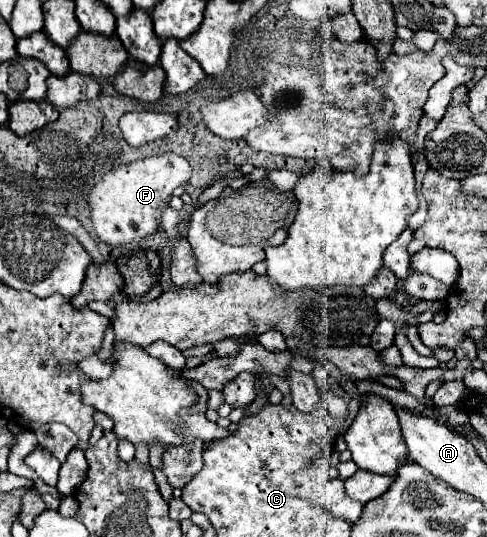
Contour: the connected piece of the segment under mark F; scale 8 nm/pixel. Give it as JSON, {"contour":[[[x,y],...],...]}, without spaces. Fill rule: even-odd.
{"contour":[[[161,154],[145,160],[137,160],[129,166],[119,166],[103,176],[101,182],[89,194],[91,220],[99,238],[113,246],[131,246],[141,238],[155,236],[161,230],[163,210],[169,206],[169,200],[175,188],[189,182],[193,168],[187,158],[177,154]]]}

